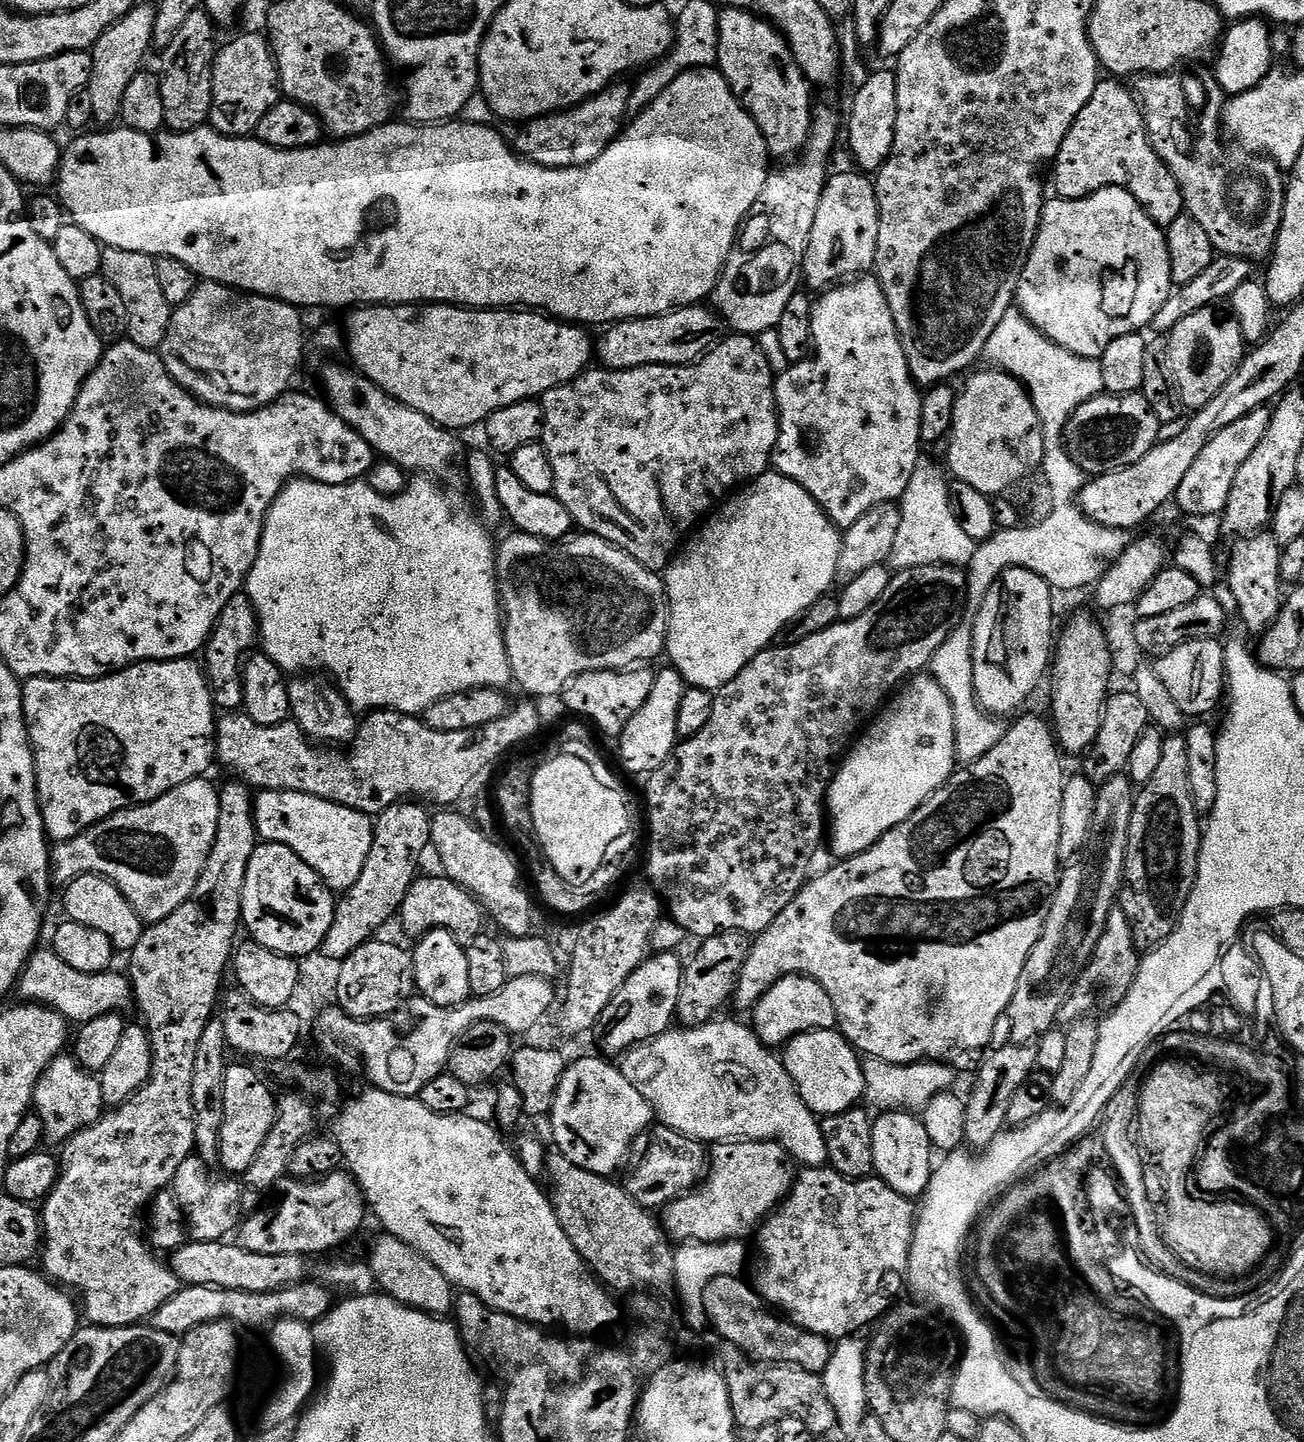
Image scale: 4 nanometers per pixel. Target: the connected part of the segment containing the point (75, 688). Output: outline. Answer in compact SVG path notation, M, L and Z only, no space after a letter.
M195 659L150 660L143 664L130 664L126 668L109 672L107 676L98 676L95 680L74 680L71 678L57 678L55 676L35 676L32 680L23 681L22 687L24 689L24 721L28 727L28 742L32 746L32 757L34 758L34 766L36 767L36 797L40 800L40 814L44 819L44 831L49 841L63 842L66 840L72 840L78 834L82 834L86 831L90 826L102 822L107 816L113 816L114 813L121 812L124 808L130 808L137 804L148 804L152 800L157 800L162 794L169 792L171 788L177 788L191 780L201 779L201 777L207 773L204 771L206 771L211 764L214 764L214 737L218 723L218 709L215 702L212 700L212 692L208 689L208 678L205 669L201 667Z

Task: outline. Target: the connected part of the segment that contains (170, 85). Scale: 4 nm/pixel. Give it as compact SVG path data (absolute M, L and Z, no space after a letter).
M207 12L190 14L178 34L160 53L160 90L164 128L169 132L192 132L208 124L212 101L212 60L218 51L217 29Z

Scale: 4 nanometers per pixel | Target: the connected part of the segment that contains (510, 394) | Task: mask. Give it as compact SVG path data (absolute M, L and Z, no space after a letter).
M374 304L371 306L356 306L347 313L348 321L342 324L342 336L346 341L346 352L352 355L351 363L360 375L377 384L383 392L390 394L398 402L418 410L418 414L426 414L440 428L457 430L456 428L472 428L483 425L494 410L502 410L502 406L514 406L514 402L534 400L543 397L544 393L559 384L578 378L594 360L594 340L588 337L583 327L571 322L561 322L549 318L535 310L473 310L450 304Z

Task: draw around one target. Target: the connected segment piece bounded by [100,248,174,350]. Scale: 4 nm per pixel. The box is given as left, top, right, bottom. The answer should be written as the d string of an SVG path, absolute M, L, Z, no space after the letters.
M104 248L100 275L118 289L118 294L122 297L123 304L126 305L127 339L132 340L134 346L159 349L160 343L166 338L166 330L170 326L174 305L166 302L166 298L162 294L155 259L134 250Z

